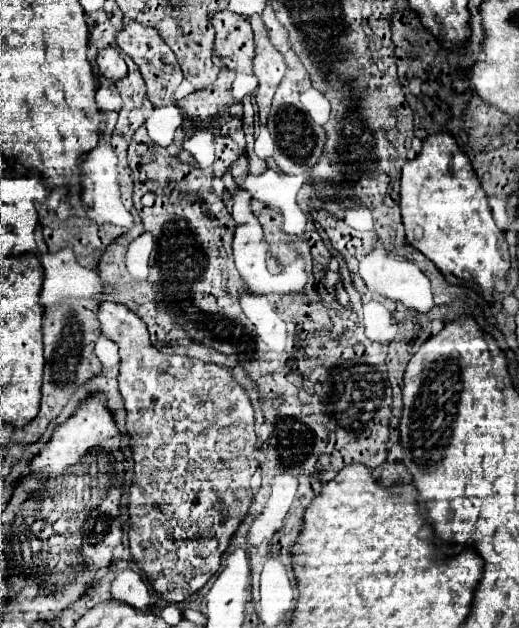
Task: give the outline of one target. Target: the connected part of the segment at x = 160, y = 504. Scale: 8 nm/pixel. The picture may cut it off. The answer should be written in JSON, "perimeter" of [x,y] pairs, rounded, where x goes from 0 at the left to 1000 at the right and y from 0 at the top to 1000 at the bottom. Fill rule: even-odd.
{"perimeter":[[[206,478],[191,484],[187,503],[198,532],[225,545],[233,564],[229,621],[241,637],[245,688],[252,691],[249,710],[260,732],[260,758],[245,799],[252,822],[252,882],[310,952],[353,959],[422,908],[422,889],[437,863],[480,812],[487,793],[480,764],[495,748],[487,726],[495,697],[487,685],[487,650],[472,621],[434,586],[360,567],[314,564],[295,554],[283,516],[249,487]]]}

